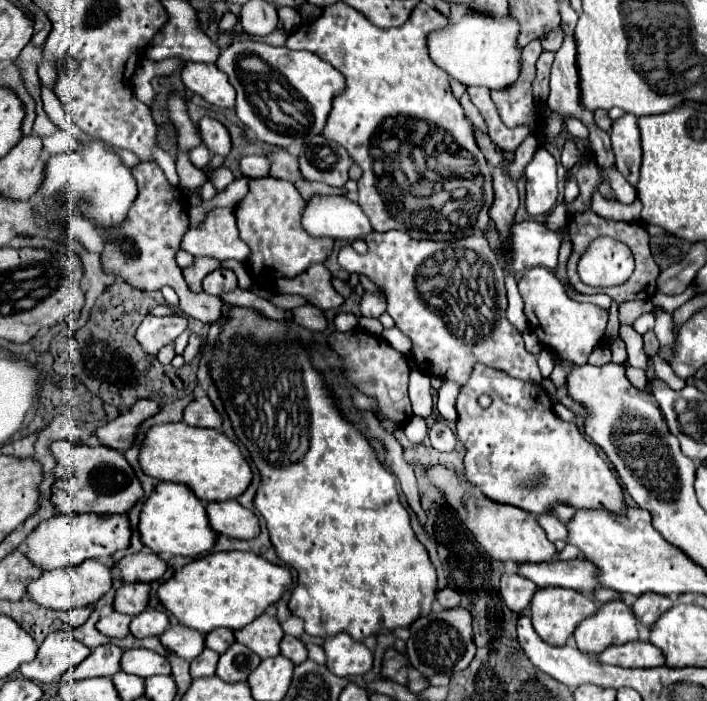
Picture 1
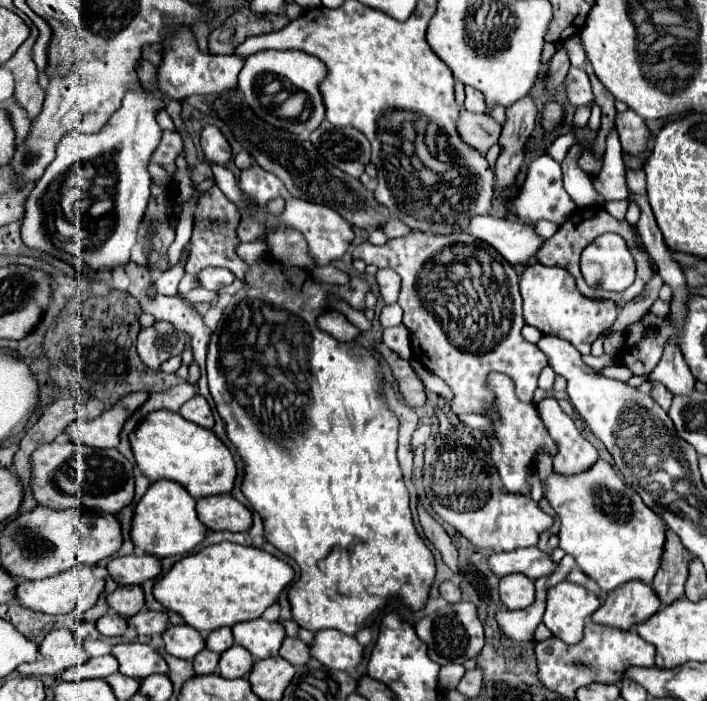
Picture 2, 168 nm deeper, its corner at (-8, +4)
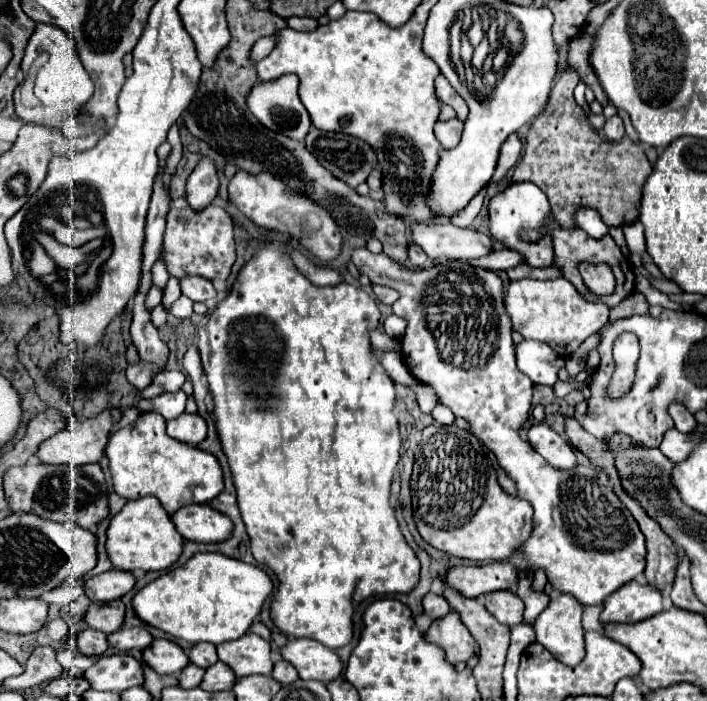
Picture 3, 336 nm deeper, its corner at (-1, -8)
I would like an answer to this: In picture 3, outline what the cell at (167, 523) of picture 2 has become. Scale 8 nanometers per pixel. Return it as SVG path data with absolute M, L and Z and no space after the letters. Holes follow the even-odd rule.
M146 496L142 500L128 502L120 514L116 514L108 526L108 554L114 568L120 570L166 570L170 568L182 554L184 542L178 536L174 524L170 524L170 514L154 500Z

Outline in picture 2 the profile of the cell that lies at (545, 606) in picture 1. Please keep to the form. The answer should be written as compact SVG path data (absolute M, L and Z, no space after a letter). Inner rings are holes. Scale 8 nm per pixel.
M559 582L547 592L543 624L565 644L577 644L583 638L585 622L599 606L599 598L587 588L573 582Z

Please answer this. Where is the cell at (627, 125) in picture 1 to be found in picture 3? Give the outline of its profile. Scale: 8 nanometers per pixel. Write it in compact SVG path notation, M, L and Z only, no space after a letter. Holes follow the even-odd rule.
M612 116L604 124L604 136L606 138L624 138L624 124L620 116Z

